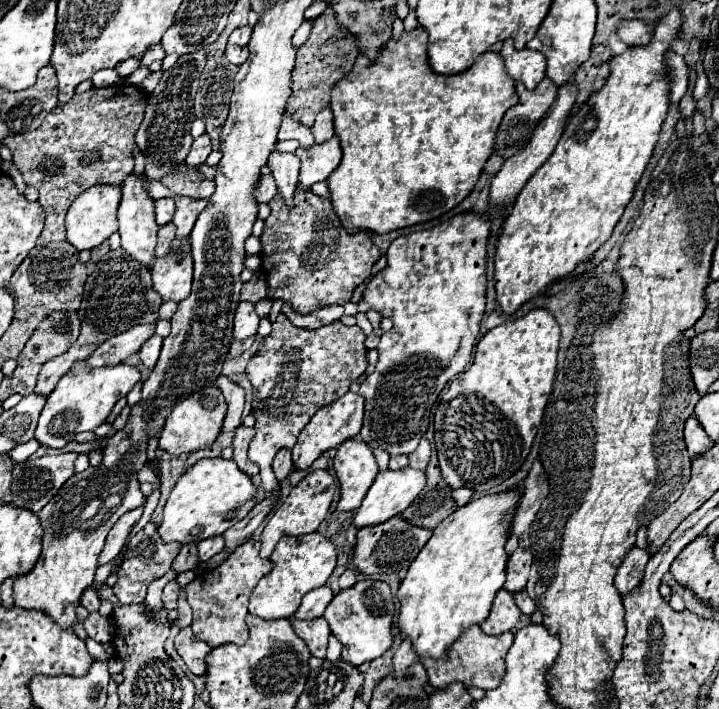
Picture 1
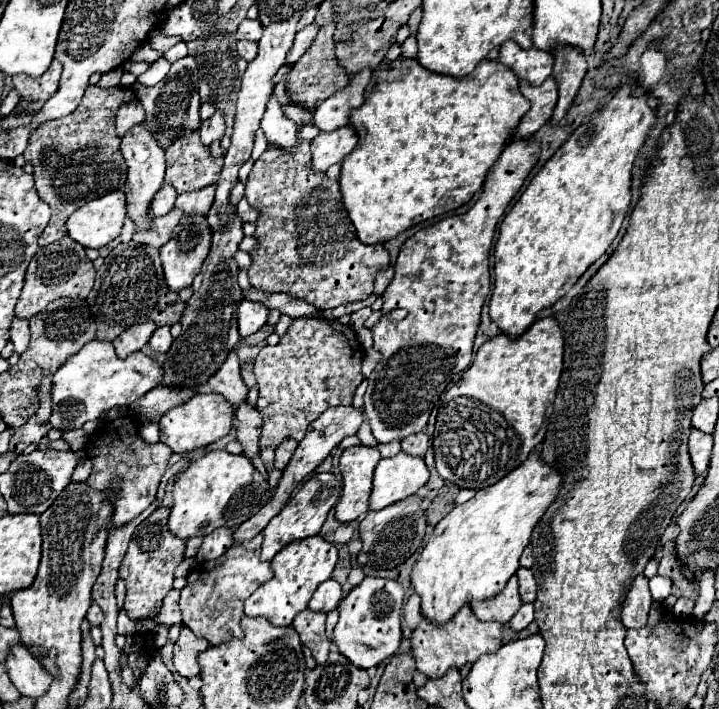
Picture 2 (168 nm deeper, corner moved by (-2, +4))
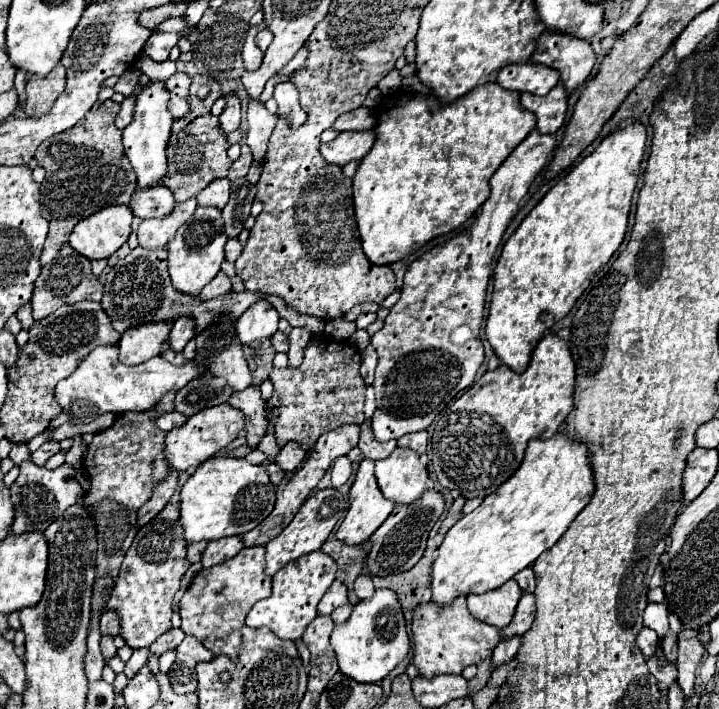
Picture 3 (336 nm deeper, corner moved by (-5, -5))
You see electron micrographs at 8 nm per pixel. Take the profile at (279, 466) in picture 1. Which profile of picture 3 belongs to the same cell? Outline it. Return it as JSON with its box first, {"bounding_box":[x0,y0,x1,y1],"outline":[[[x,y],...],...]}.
{"bounding_box":[275,442,305,472],"outline":[[[289,442],[289,444],[285,444],[285,446],[281,448],[281,452],[277,454],[275,464],[277,464],[281,470],[291,472],[291,470],[295,470],[295,468],[303,462],[303,458],[305,458],[305,450],[303,450],[297,442]]]}

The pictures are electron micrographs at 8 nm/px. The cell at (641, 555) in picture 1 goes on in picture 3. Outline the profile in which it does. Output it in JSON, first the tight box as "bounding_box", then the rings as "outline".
{"bounding_box":[635,626,657,658],"outline":[[[643,626],[641,632],[637,634],[635,644],[637,644],[637,648],[643,652],[643,656],[649,658],[649,656],[655,652],[655,646],[657,646],[657,634],[655,634],[655,630]]]}

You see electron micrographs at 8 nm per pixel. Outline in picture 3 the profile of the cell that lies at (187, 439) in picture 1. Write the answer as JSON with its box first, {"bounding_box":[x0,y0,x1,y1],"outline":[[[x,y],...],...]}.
{"bounding_box":[165,404,245,472],"outline":[[[229,404],[213,406],[213,408],[207,408],[205,412],[197,412],[183,426],[177,426],[171,432],[167,432],[165,458],[169,466],[175,468],[177,472],[189,470],[191,466],[199,466],[201,462],[205,462],[205,458],[211,458],[213,454],[221,452],[231,440],[235,440],[237,434],[243,430],[243,426],[245,426],[243,414]]]}

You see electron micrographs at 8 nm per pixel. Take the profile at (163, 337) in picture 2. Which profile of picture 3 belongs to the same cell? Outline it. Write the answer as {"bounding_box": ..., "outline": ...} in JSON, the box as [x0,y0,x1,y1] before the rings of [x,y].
{"bounding_box":[169,316,193,352],"outline":[[[181,316],[171,324],[169,348],[173,352],[181,352],[189,342],[189,338],[193,338],[193,320],[189,316]]]}

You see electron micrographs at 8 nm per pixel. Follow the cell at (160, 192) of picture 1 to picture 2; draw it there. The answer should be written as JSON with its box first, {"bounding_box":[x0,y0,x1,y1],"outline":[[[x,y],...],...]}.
{"bounding_box":[176,183,216,215],"outline":[[[212,183],[208,187],[202,187],[198,191],[190,191],[190,193],[178,195],[176,205],[182,207],[184,213],[198,211],[200,215],[206,215],[210,211],[210,205],[214,201],[214,195],[216,195],[216,183]]]}

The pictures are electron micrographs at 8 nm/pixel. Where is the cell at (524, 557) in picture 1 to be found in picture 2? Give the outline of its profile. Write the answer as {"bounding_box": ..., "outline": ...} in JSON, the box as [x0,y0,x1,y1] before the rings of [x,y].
{"bounding_box":[518,569,536,603],"outline":[[[518,569],[518,581],[520,581],[520,599],[522,603],[534,603],[536,599],[536,581],[530,569]]]}

